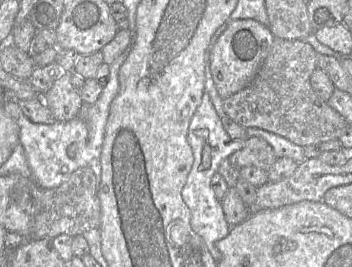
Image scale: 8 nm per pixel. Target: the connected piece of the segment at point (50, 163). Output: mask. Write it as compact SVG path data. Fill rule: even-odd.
M132 35L130 45L114 61L110 68L109 80L95 104L87 106L85 121L76 116L67 122L53 124L39 124L30 121L25 115L16 120L19 127L19 142L23 146L27 162L31 171L32 180L41 188L56 188L69 179L71 174L79 168L89 167L93 170L98 183L101 179L100 155L105 137L110 105L119 91L118 74L120 67L131 53L135 44L135 35ZM75 144L77 151L74 158L69 158L67 149Z

